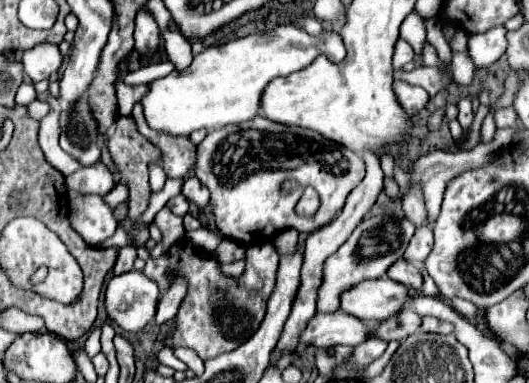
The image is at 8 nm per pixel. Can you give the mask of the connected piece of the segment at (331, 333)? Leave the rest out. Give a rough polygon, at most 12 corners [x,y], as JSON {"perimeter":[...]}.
{"perimeter":[[343,311],[315,313],[301,345],[355,347],[371,325]]}

